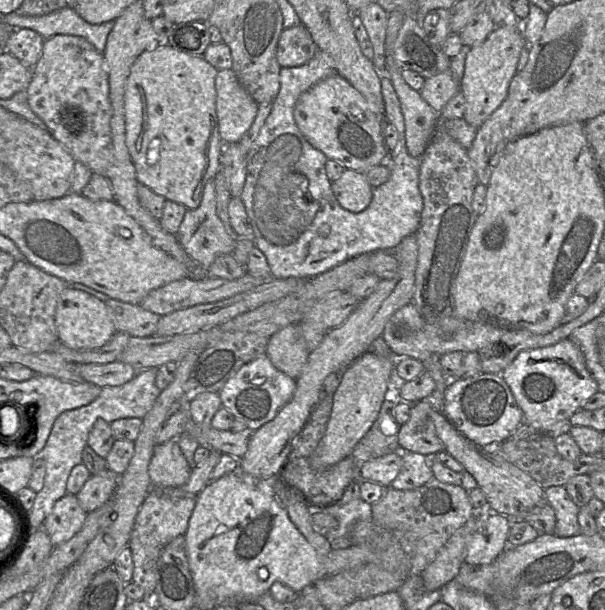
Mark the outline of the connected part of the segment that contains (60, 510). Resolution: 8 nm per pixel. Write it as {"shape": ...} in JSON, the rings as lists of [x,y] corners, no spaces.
{"shape":[[[66,494],[53,506],[42,528],[54,546],[70,540],[82,528],[87,512],[80,506],[76,495]]]}

